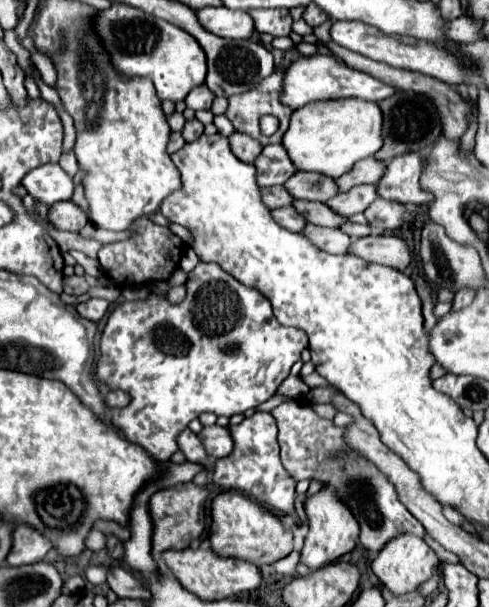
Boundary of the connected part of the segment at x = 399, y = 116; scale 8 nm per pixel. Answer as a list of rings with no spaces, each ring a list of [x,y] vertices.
[[[396,92],[394,96],[380,100],[378,106],[384,116],[384,124],[382,124],[384,146],[374,156],[380,162],[386,162],[386,160],[406,154],[406,152],[424,152],[424,148],[434,144],[438,134],[442,134],[442,124],[438,120],[436,108],[426,96],[418,96],[414,92]]]

